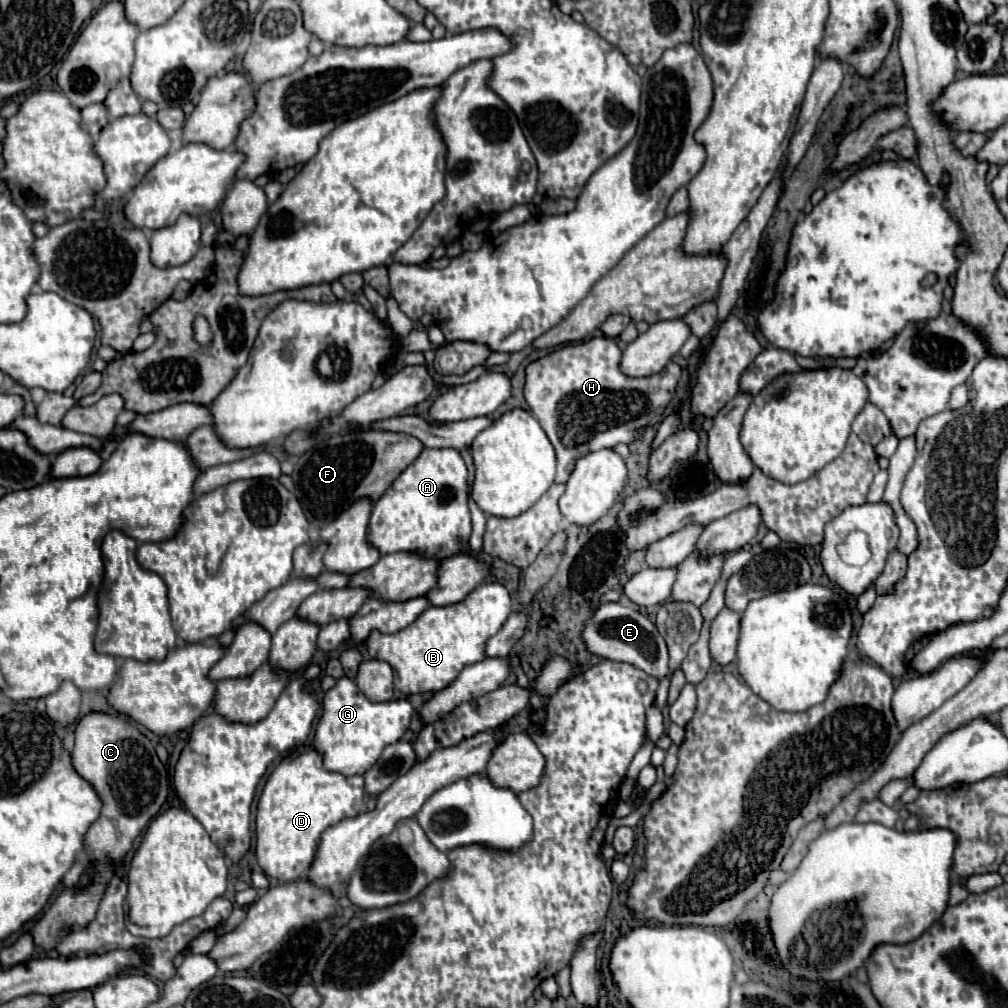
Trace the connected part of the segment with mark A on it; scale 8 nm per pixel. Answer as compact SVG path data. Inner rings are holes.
M425 448L373 506L367 544L379 550L379 554L413 552L443 554L443 558L451 558L467 552L467 542L471 536L467 478L467 466L457 450Z

